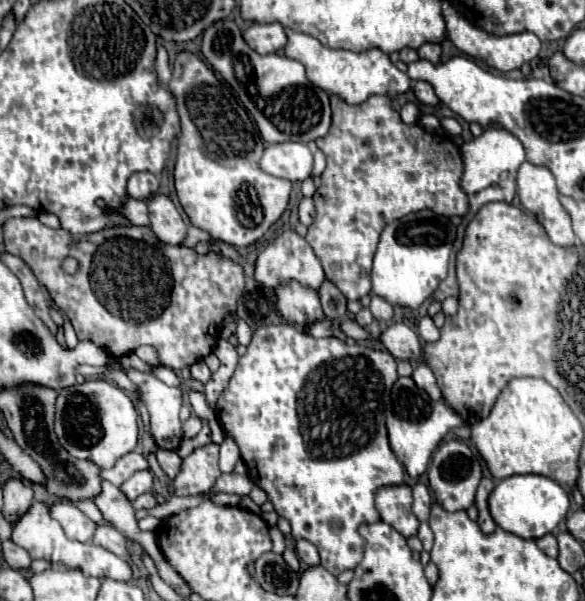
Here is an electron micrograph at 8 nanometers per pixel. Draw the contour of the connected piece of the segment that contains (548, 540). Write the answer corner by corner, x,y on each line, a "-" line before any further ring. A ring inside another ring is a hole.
547,534
543,538
537,538
537,546
547,554
547,556
553,556
557,558
557,538
553,534

